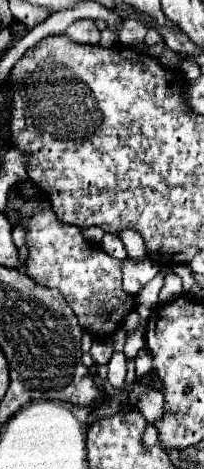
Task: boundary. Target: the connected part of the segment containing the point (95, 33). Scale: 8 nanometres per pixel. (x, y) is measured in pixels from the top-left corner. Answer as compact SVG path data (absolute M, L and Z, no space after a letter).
M78 19L74 21L68 29L66 29L66 35L76 41L76 43L98 43L100 41L100 31L96 29L94 21L92 19Z

